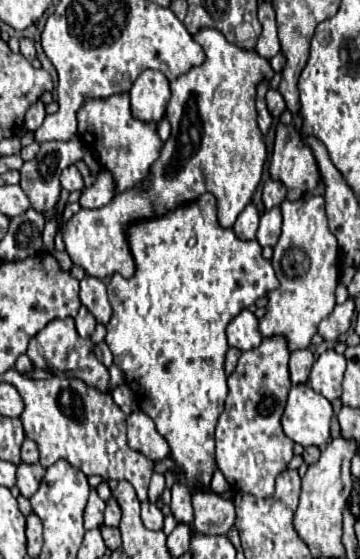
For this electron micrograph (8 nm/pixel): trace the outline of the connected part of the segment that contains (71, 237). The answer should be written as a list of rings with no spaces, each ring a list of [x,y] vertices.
[[[203,27],[193,39],[203,47],[205,61],[197,67],[191,67],[185,75],[177,77],[171,83],[171,101],[165,115],[173,131],[171,131],[171,137],[165,141],[167,147],[163,147],[161,157],[153,165],[155,171],[151,173],[151,177],[145,183],[141,183],[137,189],[117,195],[111,203],[107,203],[101,209],[81,209],[79,213],[73,215],[73,219],[63,229],[63,241],[65,241],[69,257],[73,259],[77,267],[81,267],[91,277],[103,279],[113,273],[131,277],[135,273],[135,263],[133,263],[133,257],[125,239],[125,225],[131,219],[163,215],[165,211],[171,211],[173,207],[193,201],[201,193],[209,191],[215,195],[219,223],[223,227],[231,227],[257,189],[257,183],[261,179],[263,165],[267,159],[267,151],[265,151],[263,135],[257,127],[255,97],[257,97],[257,85],[263,79],[271,79],[275,71],[269,59],[261,57],[255,49],[245,51],[233,43],[227,43],[221,31]]]

